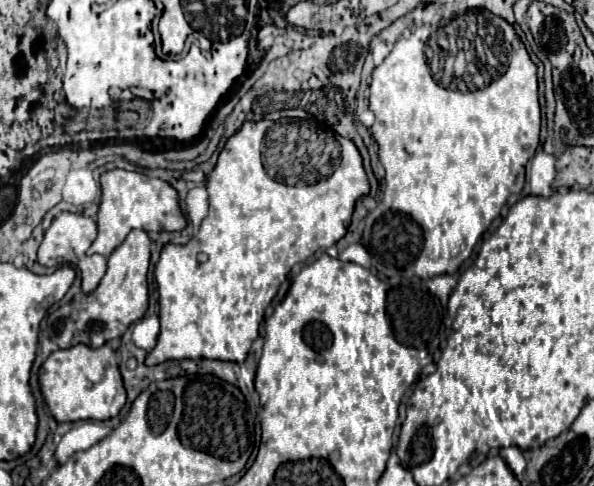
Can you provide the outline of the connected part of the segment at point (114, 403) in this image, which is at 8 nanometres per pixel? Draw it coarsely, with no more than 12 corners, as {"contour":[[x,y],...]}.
{"contour":[[108,343],[52,351],[42,397],[58,423],[106,421],[126,403]]}

